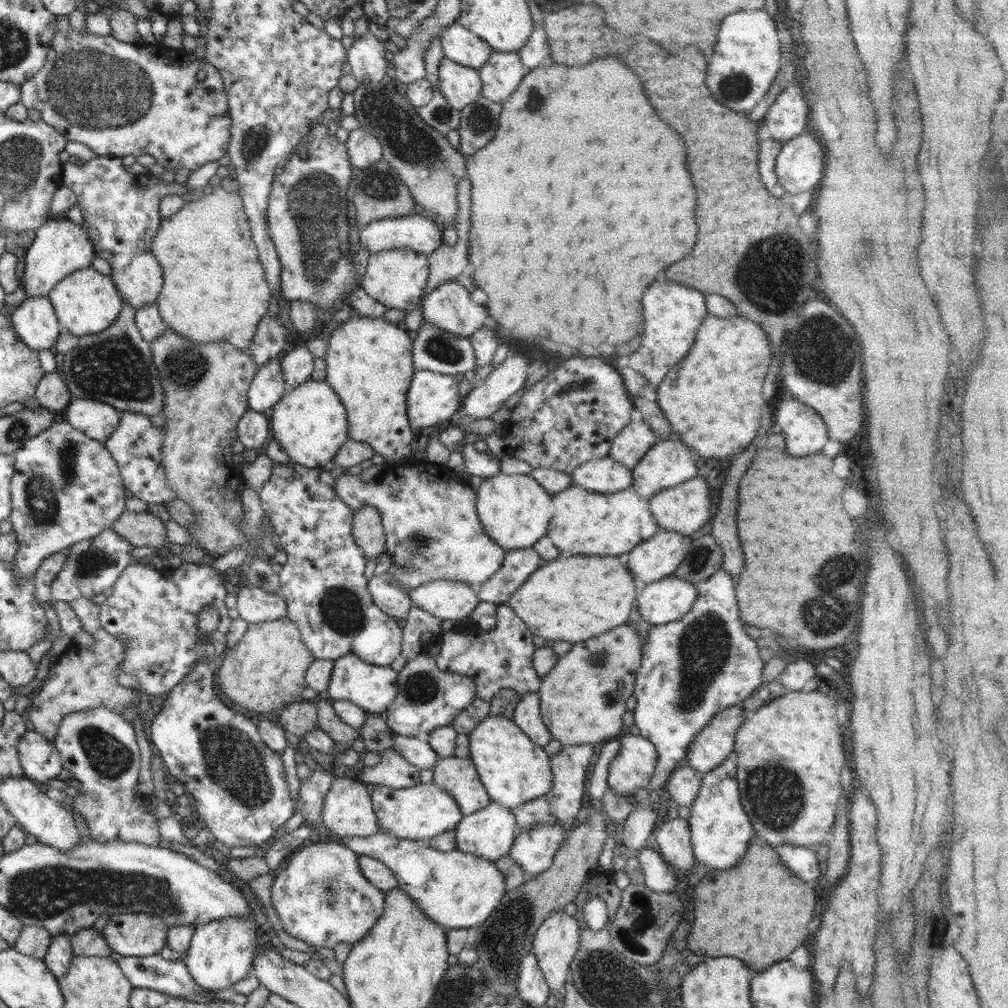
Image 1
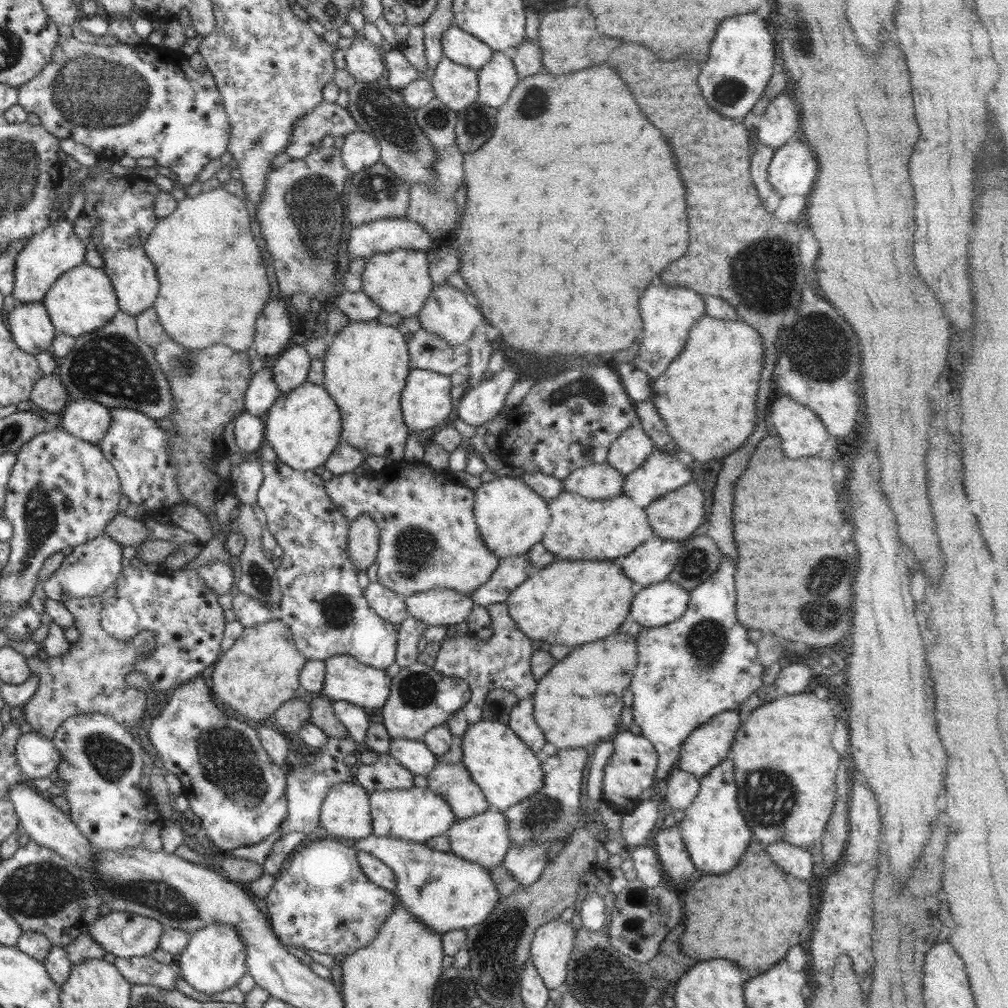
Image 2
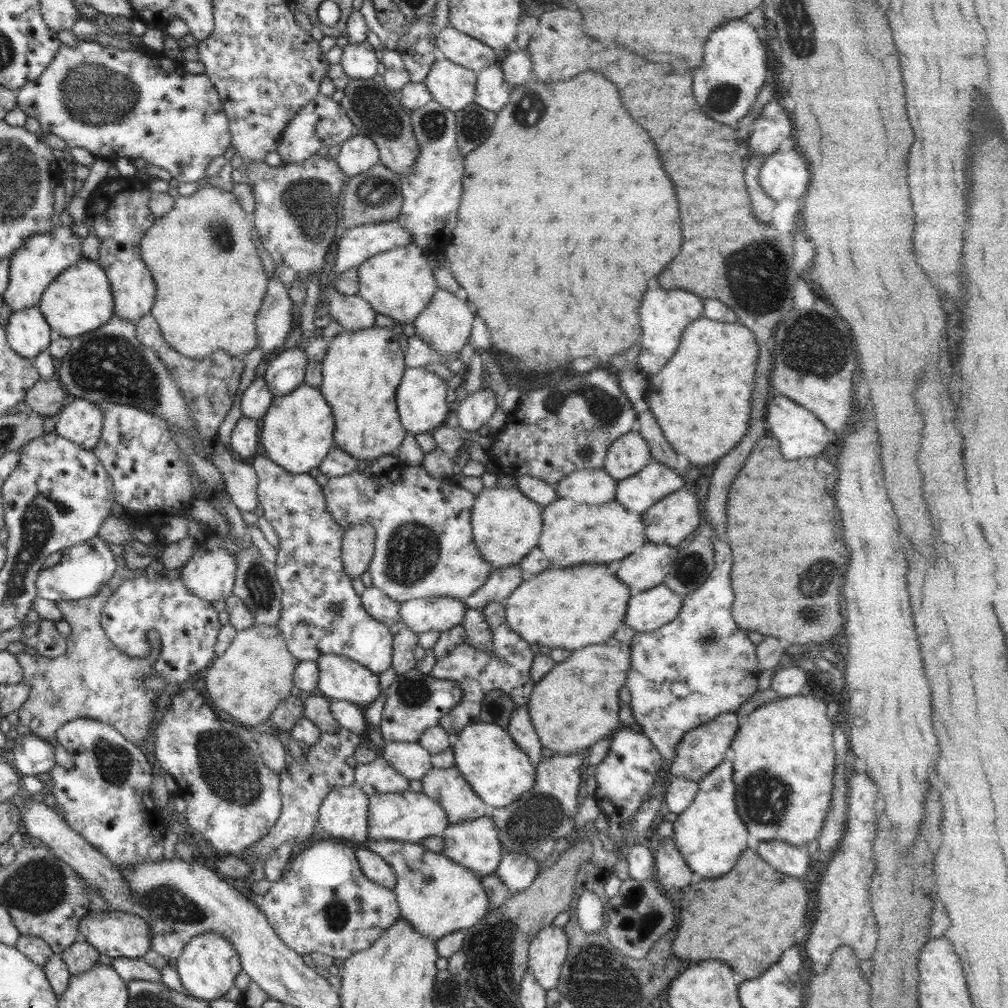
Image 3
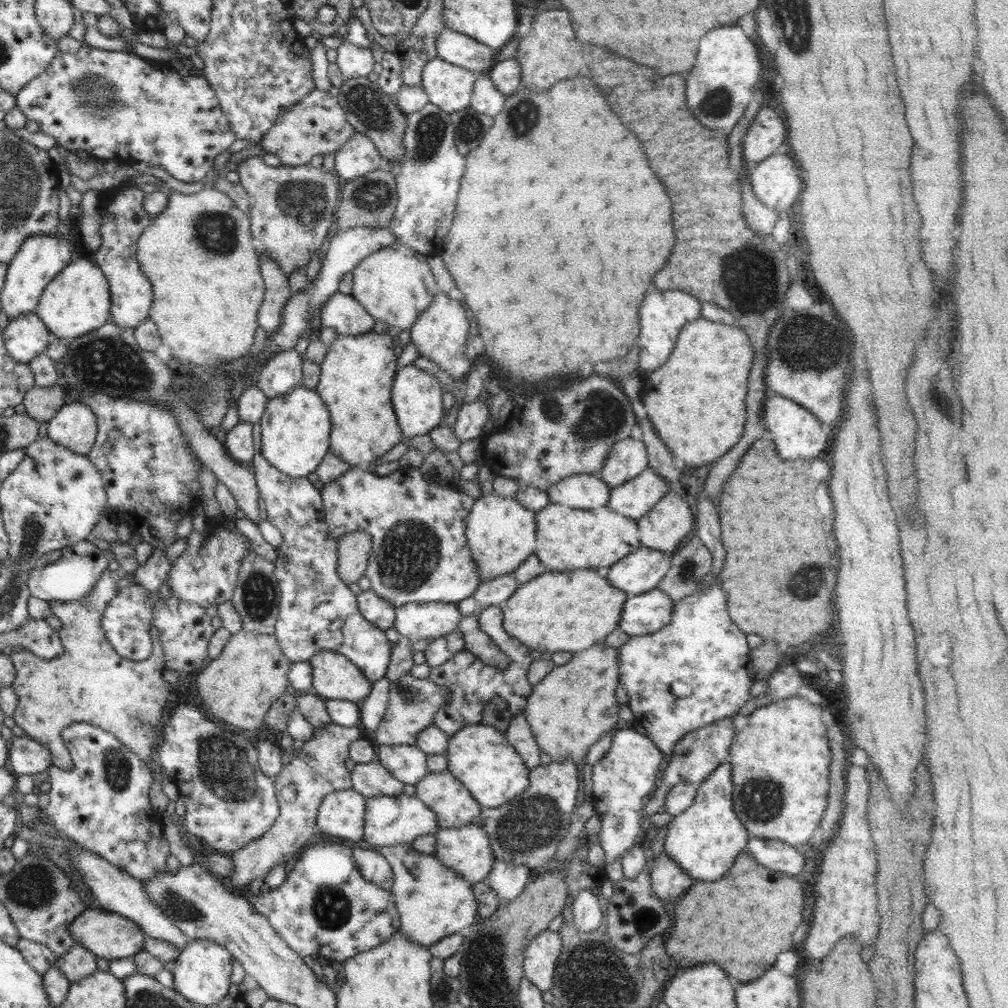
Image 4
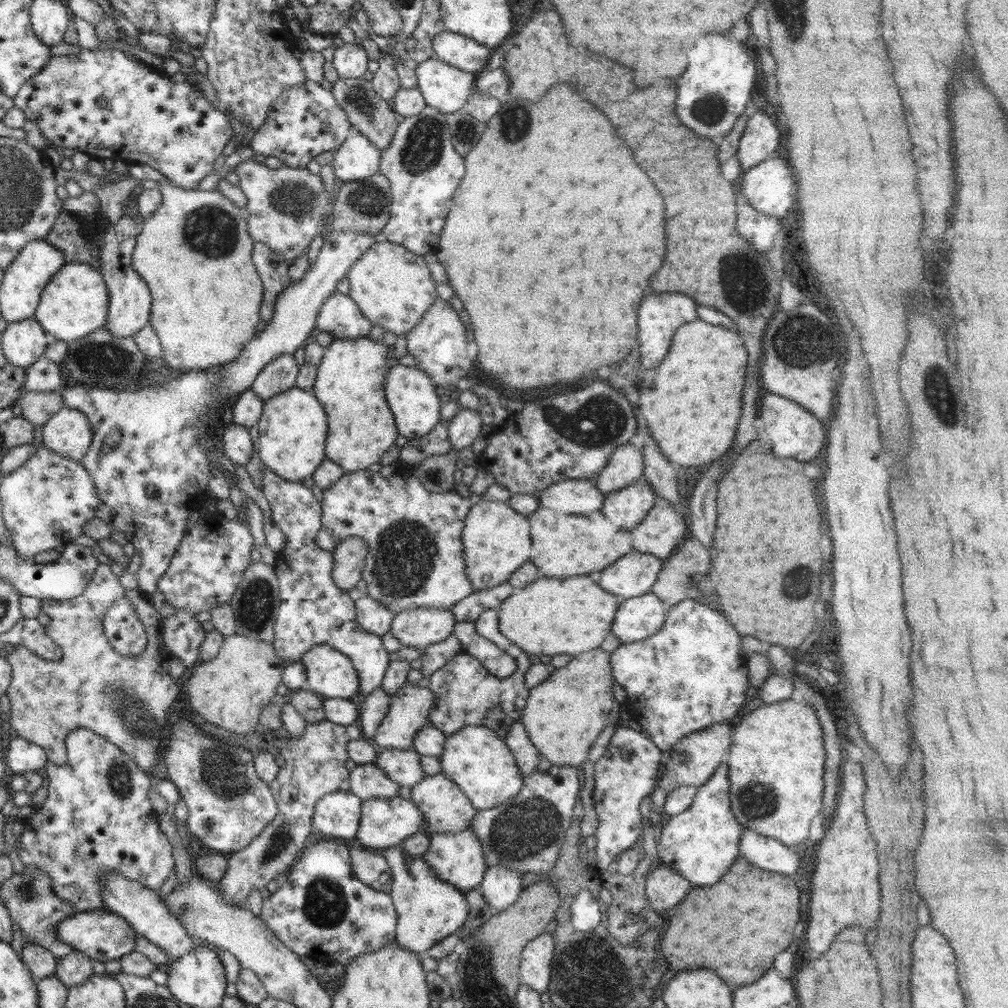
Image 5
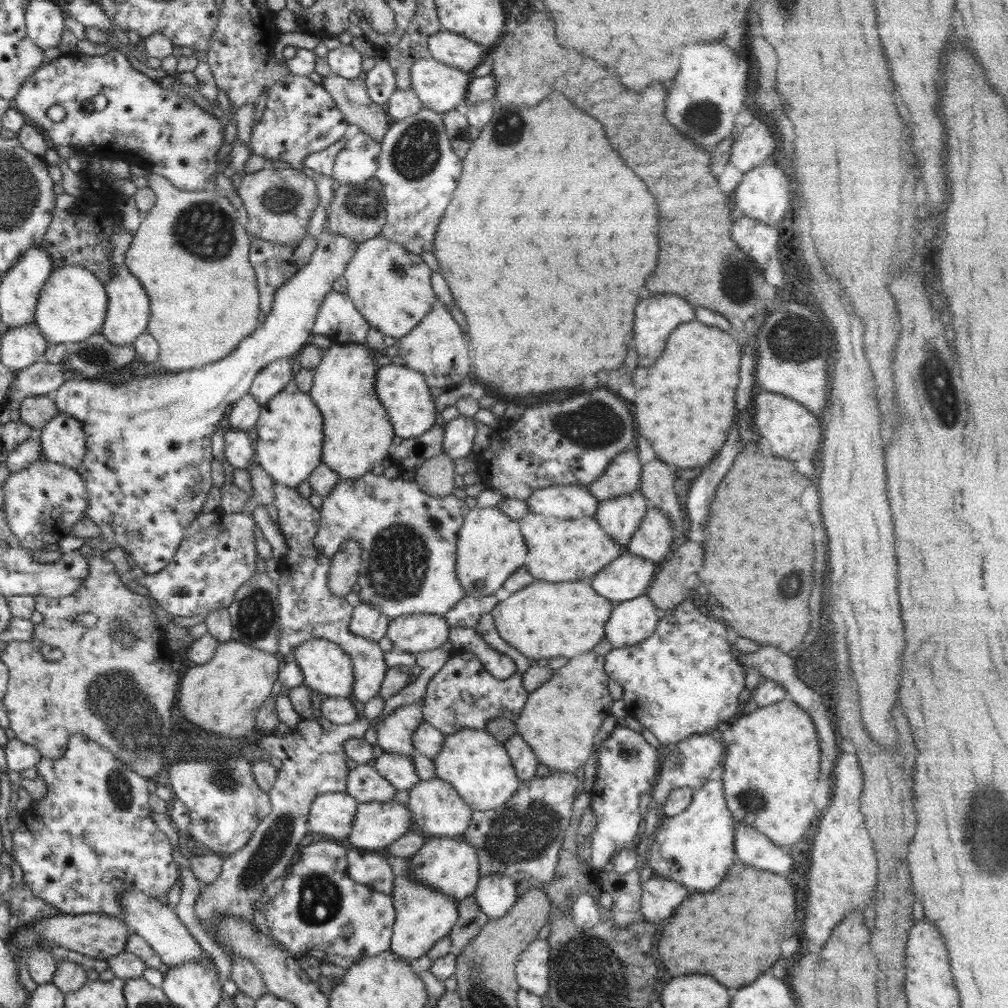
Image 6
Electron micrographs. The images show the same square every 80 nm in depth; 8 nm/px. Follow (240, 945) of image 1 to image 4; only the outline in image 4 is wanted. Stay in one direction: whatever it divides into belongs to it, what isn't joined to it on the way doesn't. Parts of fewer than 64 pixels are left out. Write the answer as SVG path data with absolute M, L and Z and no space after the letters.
M197 939L186 944L180 956L170 965L174 975L174 990L186 1001L211 1006L220 1003L228 994L234 957L226 948L208 940Z

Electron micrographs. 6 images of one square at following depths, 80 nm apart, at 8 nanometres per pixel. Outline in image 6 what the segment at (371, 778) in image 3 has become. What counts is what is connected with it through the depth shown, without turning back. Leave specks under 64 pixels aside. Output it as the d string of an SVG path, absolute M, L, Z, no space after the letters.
M366 763L349 769L345 792L359 803L363 803L392 800L397 790L386 778L378 774L372 763Z

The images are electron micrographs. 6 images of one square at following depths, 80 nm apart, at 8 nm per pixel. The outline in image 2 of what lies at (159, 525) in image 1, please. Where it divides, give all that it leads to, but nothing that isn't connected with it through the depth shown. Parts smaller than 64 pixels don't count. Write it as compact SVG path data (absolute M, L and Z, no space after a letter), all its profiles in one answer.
M118 514L106 526L106 535L123 546L138 546L142 542L154 540L145 527L145 518L128 518L125 514Z

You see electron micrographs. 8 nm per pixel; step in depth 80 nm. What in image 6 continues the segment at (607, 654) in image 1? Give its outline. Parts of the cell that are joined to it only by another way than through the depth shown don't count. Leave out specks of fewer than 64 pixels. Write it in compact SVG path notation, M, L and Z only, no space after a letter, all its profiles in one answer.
M588 651L569 658L562 668L553 671L553 675L542 686L529 693L515 725L517 734L534 751L539 764L546 764L551 770L558 772L574 773L595 750L594 737L598 734L604 718L611 716L614 701L607 685L610 678L604 670L604 657L594 651Z

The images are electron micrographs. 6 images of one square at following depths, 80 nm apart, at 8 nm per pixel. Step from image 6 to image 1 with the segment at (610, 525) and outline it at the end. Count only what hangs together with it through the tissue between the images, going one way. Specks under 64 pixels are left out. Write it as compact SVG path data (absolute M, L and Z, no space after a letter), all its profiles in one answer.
M660 439L632 469L638 495L646 500L699 474L690 447L681 440Z

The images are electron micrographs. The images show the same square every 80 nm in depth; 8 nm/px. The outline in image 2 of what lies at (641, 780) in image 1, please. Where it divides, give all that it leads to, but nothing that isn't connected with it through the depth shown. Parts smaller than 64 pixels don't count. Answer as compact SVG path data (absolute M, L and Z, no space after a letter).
M631 732L617 733L613 738L614 752L604 767L602 800L613 806L621 815L628 814L639 802L640 793L646 788L656 788L655 772L658 755L653 744L641 735Z

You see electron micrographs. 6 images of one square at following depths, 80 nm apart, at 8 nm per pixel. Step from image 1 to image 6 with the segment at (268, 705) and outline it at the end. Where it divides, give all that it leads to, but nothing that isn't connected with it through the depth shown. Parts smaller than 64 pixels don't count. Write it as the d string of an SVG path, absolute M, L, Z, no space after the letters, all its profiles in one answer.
M231 638L218 645L208 662L190 668L181 677L176 694L179 708L186 720L204 731L225 739L243 738L255 730L258 709L272 696L272 685L279 672L276 653L268 654Z

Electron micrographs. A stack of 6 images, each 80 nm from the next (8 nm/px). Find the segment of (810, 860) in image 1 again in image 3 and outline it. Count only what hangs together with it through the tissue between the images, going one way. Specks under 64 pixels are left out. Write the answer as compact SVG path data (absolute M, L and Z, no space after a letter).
M760 841L757 853L776 870L800 878L808 870L808 858L805 849L787 842Z

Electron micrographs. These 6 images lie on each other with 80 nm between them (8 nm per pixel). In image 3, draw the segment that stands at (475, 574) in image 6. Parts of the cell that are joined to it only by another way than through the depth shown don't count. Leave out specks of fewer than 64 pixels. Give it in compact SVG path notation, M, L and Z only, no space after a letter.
M518 486L512 488L485 488L476 496L472 507L472 535L484 560L490 563L491 570L519 564L519 562L537 547L542 534L543 507L531 501Z

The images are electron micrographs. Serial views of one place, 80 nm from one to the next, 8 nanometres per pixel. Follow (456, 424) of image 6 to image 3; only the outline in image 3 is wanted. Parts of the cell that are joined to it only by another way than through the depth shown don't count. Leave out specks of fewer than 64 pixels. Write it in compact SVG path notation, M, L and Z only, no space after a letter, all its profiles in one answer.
M480 389L457 402L453 408L458 418L459 429L465 436L486 424L496 410L496 393L490 389Z

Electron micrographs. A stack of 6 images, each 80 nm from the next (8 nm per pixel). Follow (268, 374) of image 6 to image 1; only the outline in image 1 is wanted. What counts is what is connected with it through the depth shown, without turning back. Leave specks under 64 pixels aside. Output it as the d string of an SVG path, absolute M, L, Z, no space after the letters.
M307 347L287 348L281 356L281 371L290 386L298 386L311 378L315 356Z

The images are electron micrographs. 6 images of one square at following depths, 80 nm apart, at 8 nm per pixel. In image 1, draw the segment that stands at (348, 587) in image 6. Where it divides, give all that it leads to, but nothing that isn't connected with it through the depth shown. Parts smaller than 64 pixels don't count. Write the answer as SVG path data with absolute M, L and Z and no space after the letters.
M362 506L353 514L352 537L366 560L375 560L386 548L386 535L379 510Z

